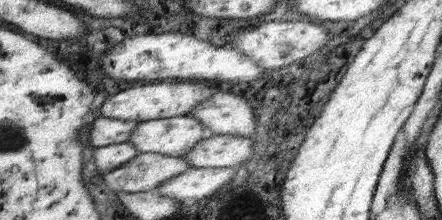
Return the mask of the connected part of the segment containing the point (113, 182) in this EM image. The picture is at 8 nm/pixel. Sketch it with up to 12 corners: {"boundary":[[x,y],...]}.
{"boundary":[[138,154],[104,173],[112,191],[150,192],[188,168],[182,157]]}

